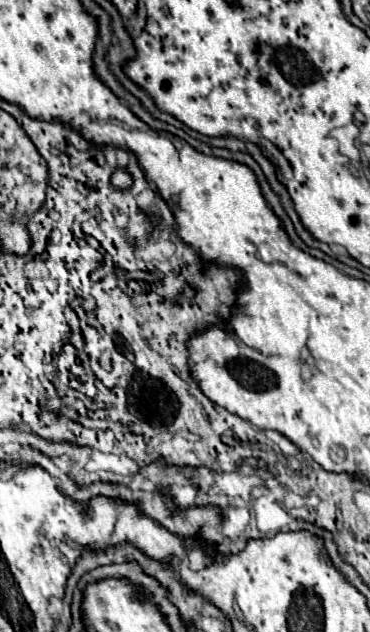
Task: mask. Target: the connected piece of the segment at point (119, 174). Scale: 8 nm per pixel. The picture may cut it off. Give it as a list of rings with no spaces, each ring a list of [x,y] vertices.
[[[117,166],[117,168],[113,170],[113,174],[111,174],[111,184],[113,184],[115,188],[129,190],[129,188],[133,186],[133,178],[131,178],[131,174],[127,172],[125,166]]]

